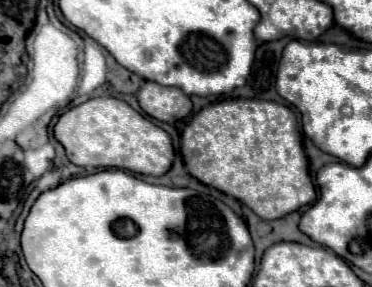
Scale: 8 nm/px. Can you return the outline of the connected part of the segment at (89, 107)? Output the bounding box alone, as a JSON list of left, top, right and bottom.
[55,97,175,175]

